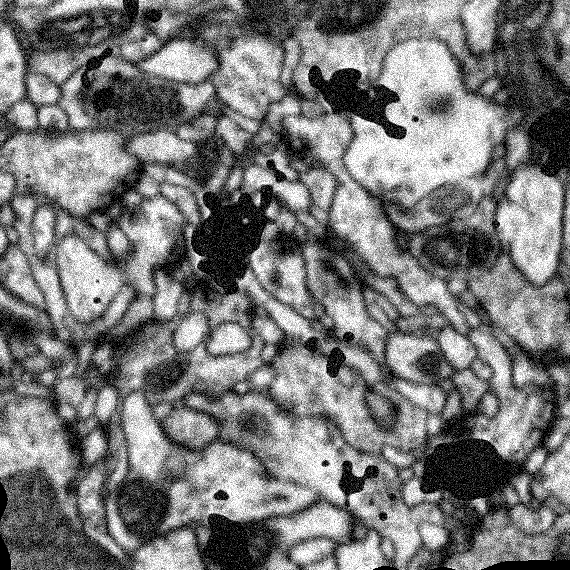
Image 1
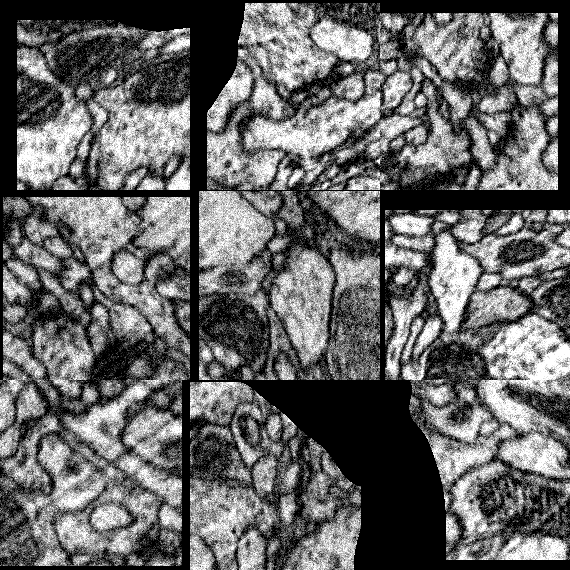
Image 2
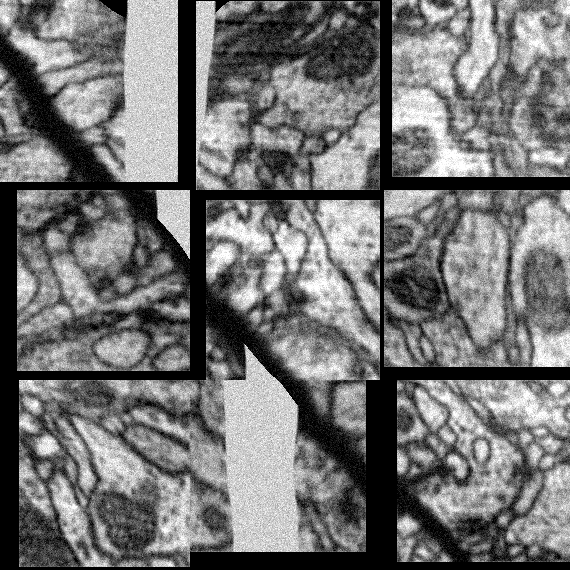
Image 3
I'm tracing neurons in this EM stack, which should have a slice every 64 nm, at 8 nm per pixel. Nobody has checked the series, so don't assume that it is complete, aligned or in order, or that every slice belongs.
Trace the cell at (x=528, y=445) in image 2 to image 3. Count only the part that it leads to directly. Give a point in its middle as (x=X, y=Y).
(x=81, y=106)

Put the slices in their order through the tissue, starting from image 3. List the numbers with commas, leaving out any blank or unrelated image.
3, 1, 2

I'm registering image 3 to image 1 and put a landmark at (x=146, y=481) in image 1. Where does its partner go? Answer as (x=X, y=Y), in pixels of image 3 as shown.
(x=121, y=496)

